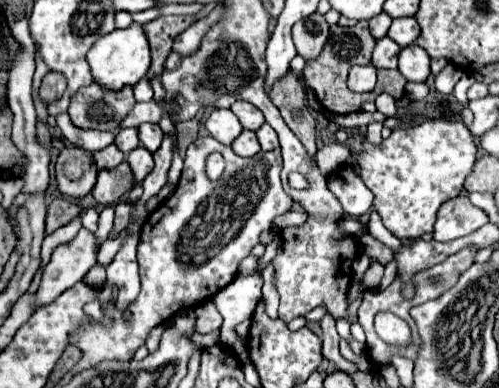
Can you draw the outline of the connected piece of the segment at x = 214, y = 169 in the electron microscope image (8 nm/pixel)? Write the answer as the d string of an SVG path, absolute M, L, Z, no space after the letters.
M212 153L208 157L208 163L206 163L206 173L210 179L218 179L224 171L224 159L218 155L218 153Z

